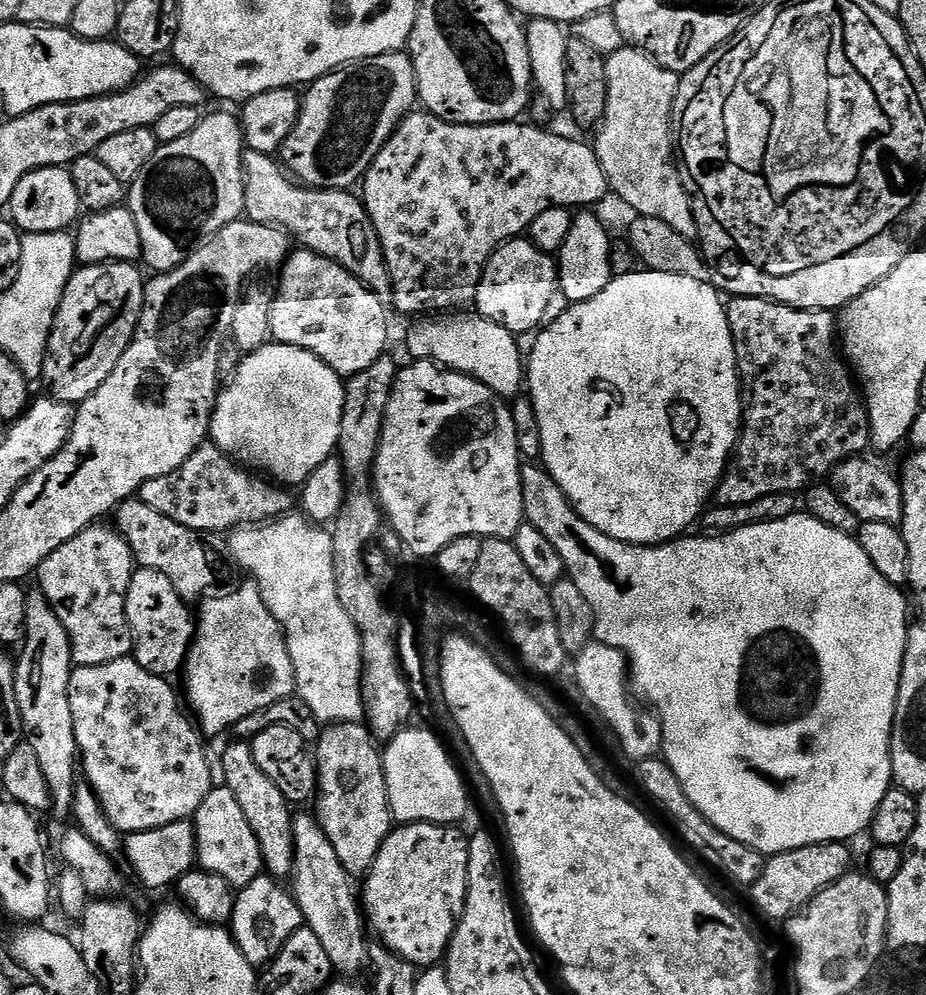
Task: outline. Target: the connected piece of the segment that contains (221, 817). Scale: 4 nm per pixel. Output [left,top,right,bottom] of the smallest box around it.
[194,786,265,889]

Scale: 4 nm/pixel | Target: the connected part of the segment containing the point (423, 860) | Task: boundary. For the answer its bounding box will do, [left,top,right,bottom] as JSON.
[362,823,468,969]

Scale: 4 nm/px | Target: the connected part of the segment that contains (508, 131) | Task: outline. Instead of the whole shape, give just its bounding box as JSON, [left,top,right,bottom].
[362,110,610,318]

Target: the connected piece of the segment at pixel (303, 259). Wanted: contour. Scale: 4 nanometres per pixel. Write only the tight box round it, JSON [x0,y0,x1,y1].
[270,248,388,378]

